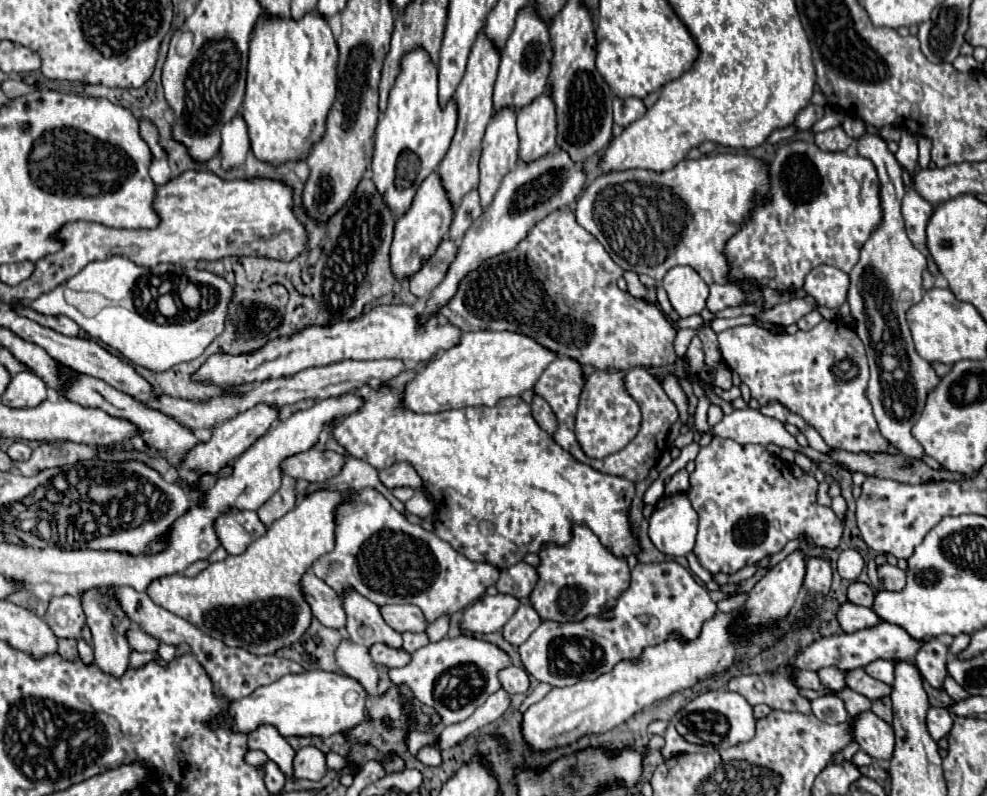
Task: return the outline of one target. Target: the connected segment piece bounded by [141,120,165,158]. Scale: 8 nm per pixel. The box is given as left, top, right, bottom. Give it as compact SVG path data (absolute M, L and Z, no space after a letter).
M141 120L141 136L143 136L143 140L149 144L153 156L163 156L163 158L165 158L163 148L159 148L159 134L157 134L157 128L155 128L149 120Z

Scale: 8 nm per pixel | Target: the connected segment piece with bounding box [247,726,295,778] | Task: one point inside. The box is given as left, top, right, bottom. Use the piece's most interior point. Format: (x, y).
(267, 739)

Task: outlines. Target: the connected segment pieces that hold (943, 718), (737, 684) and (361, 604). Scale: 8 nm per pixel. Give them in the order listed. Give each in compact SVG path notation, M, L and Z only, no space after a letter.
M929 708L927 728L929 728L931 738L937 742L937 740L945 738L951 732L953 720L951 720L951 716L949 716L949 712L945 708Z
M783 672L737 676L729 680L727 688L741 694L751 706L767 704L773 710L811 714L811 702L799 694L799 688Z
M345 588L339 598L347 614L345 630L355 644L369 648L377 642L383 642L393 648L401 648L401 634L387 626L377 604L373 604L353 588Z

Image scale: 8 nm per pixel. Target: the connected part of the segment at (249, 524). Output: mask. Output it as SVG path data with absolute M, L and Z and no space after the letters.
M231 508L227 514L221 514L215 520L215 534L217 534L221 546L229 554L243 554L247 550L247 546L255 538L263 536L265 532L267 532L267 528L259 520L257 512L251 512L251 510Z

